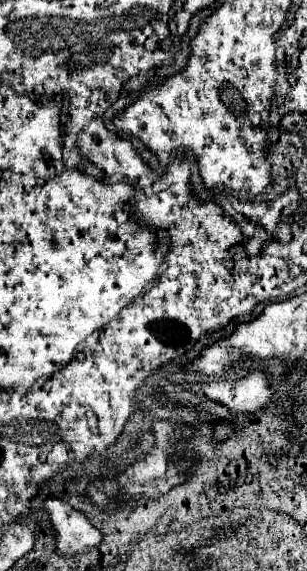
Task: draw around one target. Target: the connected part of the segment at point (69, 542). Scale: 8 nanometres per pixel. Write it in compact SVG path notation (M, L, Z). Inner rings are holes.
M51 497L45 501L45 509L57 533L59 553L83 553L103 541L101 531L95 529L83 513L71 509L71 505L65 501Z

